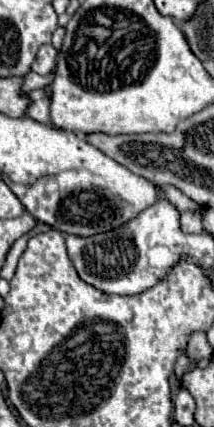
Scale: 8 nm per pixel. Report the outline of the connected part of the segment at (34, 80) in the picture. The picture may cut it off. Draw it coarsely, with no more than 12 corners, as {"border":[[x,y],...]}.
{"border":[[41,75],[23,77],[21,91],[33,91],[35,87],[49,87],[51,77]]}

